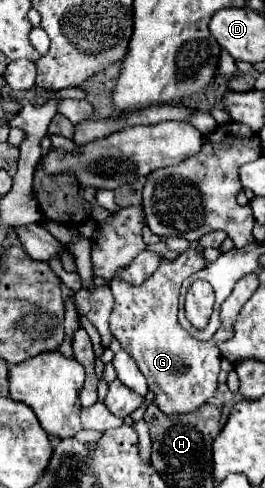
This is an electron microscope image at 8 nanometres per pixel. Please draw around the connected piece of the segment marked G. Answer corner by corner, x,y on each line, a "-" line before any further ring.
187,249
175,261
163,259
155,273
139,287
131,287
123,281
111,281
115,297
115,307
109,319
111,333
121,341
123,349
135,357
149,389
155,393
155,405
167,415
199,409
215,395
217,389
217,375
221,371
217,345
195,341
177,321
181,283
203,267
201,251
197,253
195,249

